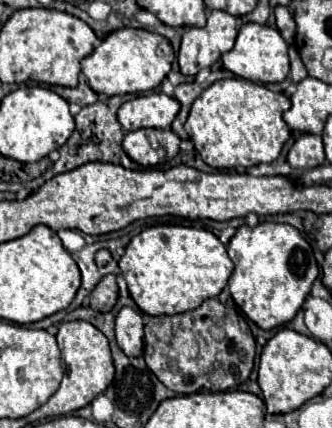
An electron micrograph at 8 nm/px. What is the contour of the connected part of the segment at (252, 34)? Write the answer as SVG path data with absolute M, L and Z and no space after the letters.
M247 23L239 29L237 41L231 51L221 57L225 69L235 73L237 77L255 81L255 83L279 83L285 81L289 75L289 57L287 57L287 43L281 33L269 25Z

